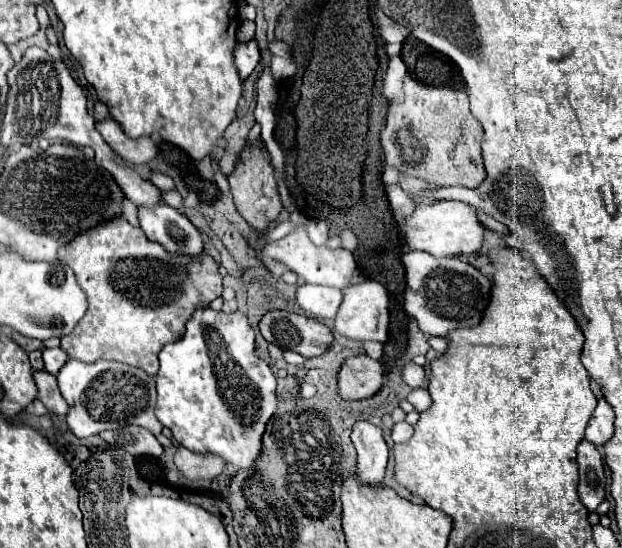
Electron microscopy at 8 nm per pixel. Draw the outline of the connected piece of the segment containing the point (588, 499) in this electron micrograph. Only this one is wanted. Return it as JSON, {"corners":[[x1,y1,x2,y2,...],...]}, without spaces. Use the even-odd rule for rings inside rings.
{"corners":[[582,440,578,444,578,468,580,468,580,484,578,484,578,496,580,502,594,512,600,502,604,502,606,492,606,478,604,478,604,466,602,456,596,446,592,446,588,440]]}

